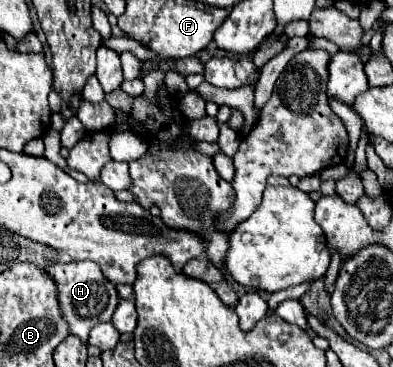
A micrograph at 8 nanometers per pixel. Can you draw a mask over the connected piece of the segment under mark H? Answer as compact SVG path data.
M79 261L79 263L57 263L47 269L47 273L55 279L57 291L59 291L59 309L63 315L63 321L69 325L69 333L77 335L83 343L87 343L87 335L93 325L109 321L113 317L113 311L119 303L119 295L115 291L115 285L107 281L93 261Z

